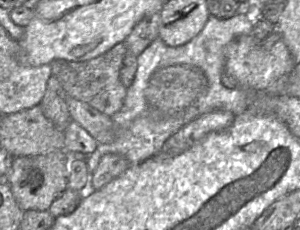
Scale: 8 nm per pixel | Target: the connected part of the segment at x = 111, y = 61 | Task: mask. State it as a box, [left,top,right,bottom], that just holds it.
[50,42,127,117]

